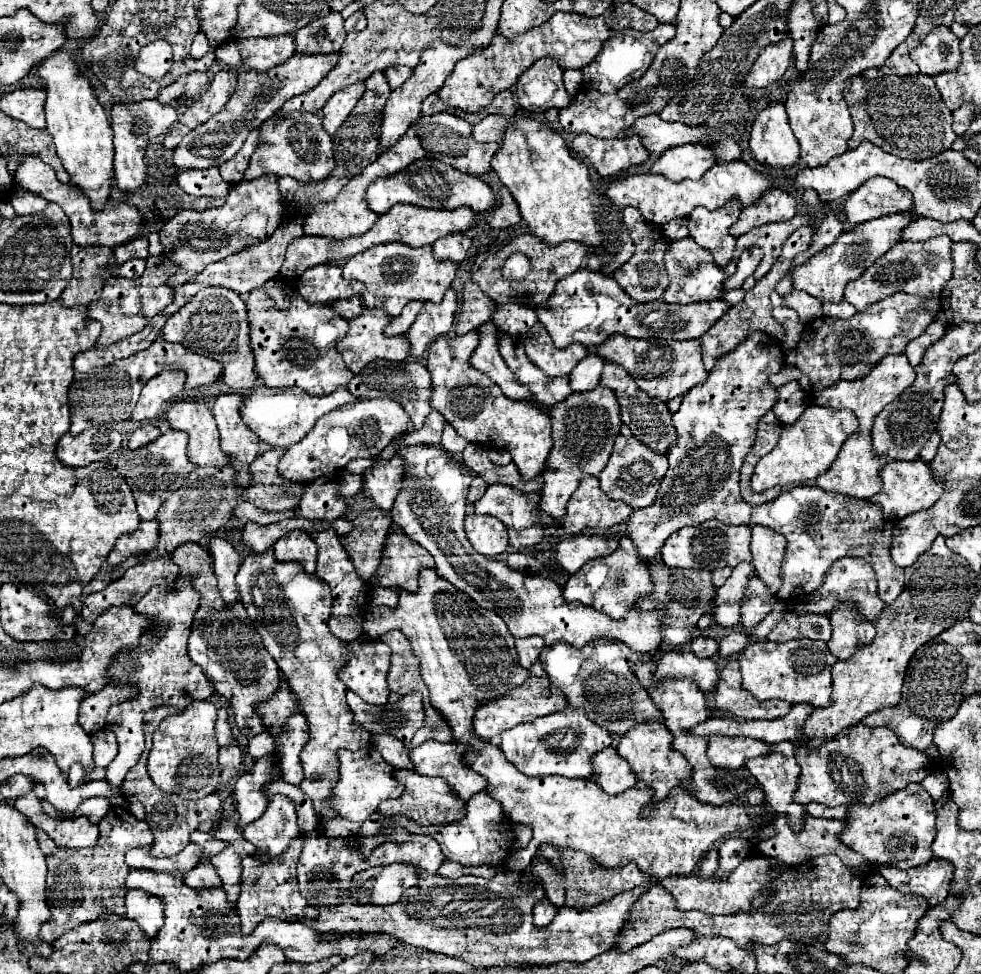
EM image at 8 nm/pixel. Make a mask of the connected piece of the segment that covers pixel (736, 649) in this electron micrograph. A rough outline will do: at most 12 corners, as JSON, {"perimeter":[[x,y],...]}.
{"perimeter":[[729,634],[719,642],[719,658],[739,654],[749,636]]}

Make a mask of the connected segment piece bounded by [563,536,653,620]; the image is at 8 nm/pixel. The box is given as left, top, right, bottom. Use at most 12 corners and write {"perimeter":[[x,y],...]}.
{"perimeter":[[631,538],[589,560],[563,588],[621,620],[653,592],[647,562]]}

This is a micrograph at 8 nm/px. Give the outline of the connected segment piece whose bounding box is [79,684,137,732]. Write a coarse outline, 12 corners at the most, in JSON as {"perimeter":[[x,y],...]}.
{"perimeter":[[107,684],[81,702],[85,732],[105,726],[109,706],[135,698],[137,688]]}

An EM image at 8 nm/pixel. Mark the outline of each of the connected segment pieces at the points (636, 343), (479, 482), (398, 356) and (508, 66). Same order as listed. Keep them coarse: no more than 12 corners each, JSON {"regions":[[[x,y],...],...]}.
{"regions":[[[613,334],[597,354],[663,402],[705,382],[699,340]],[[473,476],[467,502],[475,502],[487,490],[485,480],[481,476]],[[365,308],[349,320],[337,352],[354,375],[375,362],[403,362],[409,342],[387,338],[389,316]],[[613,2],[457,62],[437,94],[477,114],[539,58],[583,68],[617,30],[649,32],[655,16]]]}

